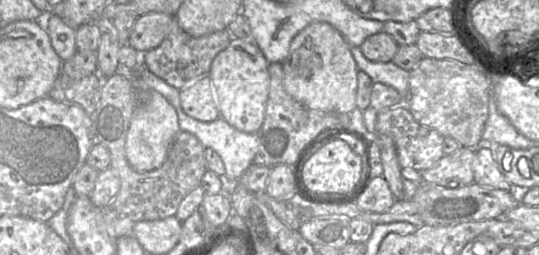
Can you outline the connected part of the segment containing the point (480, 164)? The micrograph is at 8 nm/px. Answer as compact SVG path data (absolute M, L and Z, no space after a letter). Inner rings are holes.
M481 144L475 149L474 182L487 188L514 190L500 172L493 157L494 145Z

